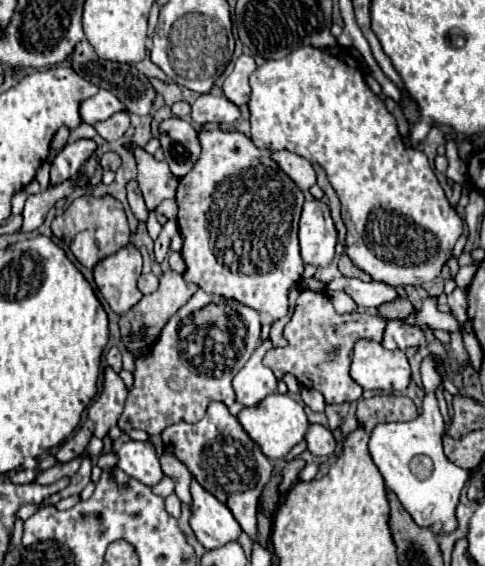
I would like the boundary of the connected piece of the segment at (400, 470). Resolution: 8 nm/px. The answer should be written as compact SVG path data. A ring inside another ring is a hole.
M432 359L422 361L422 383L426 389L422 415L418 415L414 421L408 423L382 423L378 425L370 435L370 455L380 469L386 487L396 493L398 501L404 505L404 509L412 515L416 525L420 527L436 527L436 535L448 535L458 529L456 521L456 507L460 503L462 487L468 481L468 471L462 467L456 467L442 451L442 435L444 435L444 421L436 405L434 389L440 385L440 375L434 367ZM416 455L428 455L434 463L434 471L428 479L418 479L410 471L410 461Z

